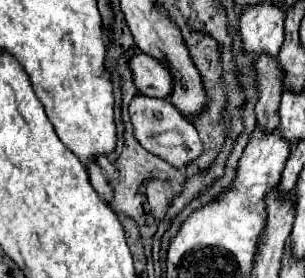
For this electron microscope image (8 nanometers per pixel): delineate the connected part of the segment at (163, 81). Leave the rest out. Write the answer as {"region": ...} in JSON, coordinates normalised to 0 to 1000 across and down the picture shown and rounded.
{"region":[[[469,187],[443,194],[423,216],[423,252],[430,252],[436,295],[462,338],[541,353],[561,331],[561,295],[567,295],[561,266],[508,209],[495,209]]]}

